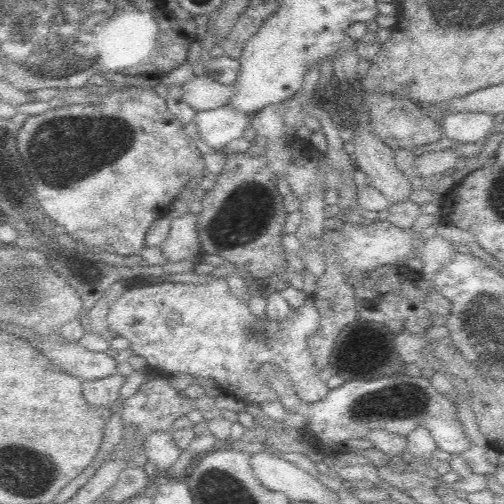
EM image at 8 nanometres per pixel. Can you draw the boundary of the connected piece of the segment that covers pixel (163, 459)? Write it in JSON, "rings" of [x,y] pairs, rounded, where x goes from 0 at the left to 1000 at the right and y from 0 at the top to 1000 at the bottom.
{"rings":[[[319,853],[294,863],[284,899],[292,917],[306,921],[321,942],[353,913],[361,893],[349,883],[339,853]]]}

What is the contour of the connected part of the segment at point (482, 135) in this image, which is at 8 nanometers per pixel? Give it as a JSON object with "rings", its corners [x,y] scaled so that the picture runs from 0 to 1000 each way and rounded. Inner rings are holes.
{"rings":[[[899,222],[875,238],[883,284],[905,282],[917,290],[952,290],[952,282],[986,256],[990,232],[966,222]]]}

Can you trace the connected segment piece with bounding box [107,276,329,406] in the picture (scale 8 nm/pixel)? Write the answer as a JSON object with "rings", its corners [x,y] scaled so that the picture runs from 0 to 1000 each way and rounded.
{"rings":[[[442,548],[381,563],[262,567],[230,595],[222,619],[212,623],[220,661],[258,677],[264,702],[288,710],[302,744],[363,738],[395,756],[423,750],[442,782],[514,806],[524,758],[512,754],[512,730],[524,718],[544,718],[575,746],[595,792],[631,798],[651,782],[649,756],[635,754],[611,696],[611,679],[635,635],[619,587],[563,637],[516,635],[504,631],[484,595],[456,579]]]}

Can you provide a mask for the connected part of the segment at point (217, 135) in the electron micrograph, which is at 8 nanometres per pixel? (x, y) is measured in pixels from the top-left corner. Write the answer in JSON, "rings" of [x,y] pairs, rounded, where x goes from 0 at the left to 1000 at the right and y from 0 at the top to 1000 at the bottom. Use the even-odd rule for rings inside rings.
{"rings":[[[458,206],[391,222],[387,244],[395,274],[423,300],[446,298],[452,286],[480,272],[484,258],[496,250],[496,230],[492,222],[460,214]]]}

